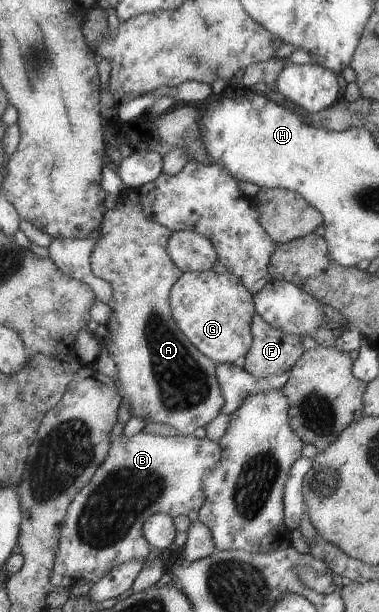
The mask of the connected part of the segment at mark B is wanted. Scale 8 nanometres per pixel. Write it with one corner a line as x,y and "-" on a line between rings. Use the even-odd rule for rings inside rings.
142,430
128,438
122,434
114,437
107,458
99,464
96,476
91,476
92,484
88,484
76,500
71,500
72,508
67,510
68,520
63,520
64,536
59,536
58,554
51,572
54,590
64,589
68,592
74,586
95,583
120,563
142,558
145,551
142,535
144,522
157,512
174,518
187,515
191,510
198,511
206,500
203,496
203,476
208,470
218,467
220,456
222,448
216,441
202,440
192,435
162,436

